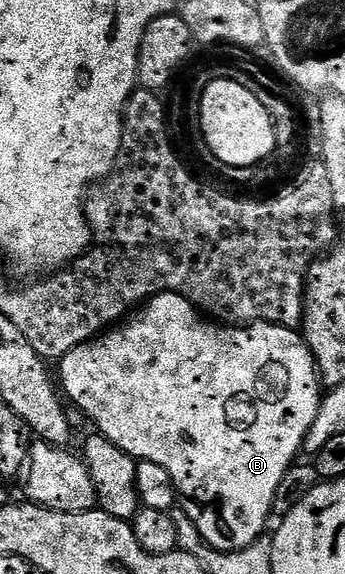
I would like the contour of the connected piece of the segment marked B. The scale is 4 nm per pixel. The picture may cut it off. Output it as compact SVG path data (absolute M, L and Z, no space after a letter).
M164 291L162 295L153 296L136 314L126 318L120 325L71 349L71 353L61 358L59 367L61 367L60 390L64 392L67 399L67 394L69 394L70 401L97 426L94 428L100 434L110 439L116 447L127 452L131 458L138 461L151 461L167 469L178 496L189 502L185 507L186 513L189 514L186 516L197 526L198 532L210 547L224 552L242 550L266 534L265 526L269 523L269 514L273 511L277 490L280 489L281 482L284 481L285 474L289 471L289 466L296 461L297 454L300 453L301 446L304 445L305 438L309 435L309 430L316 425L317 414L321 411L323 384L318 375L317 362L313 360L313 355L305 344L304 338L294 328L280 327L274 323L218 325L206 318L198 308L182 296Z

